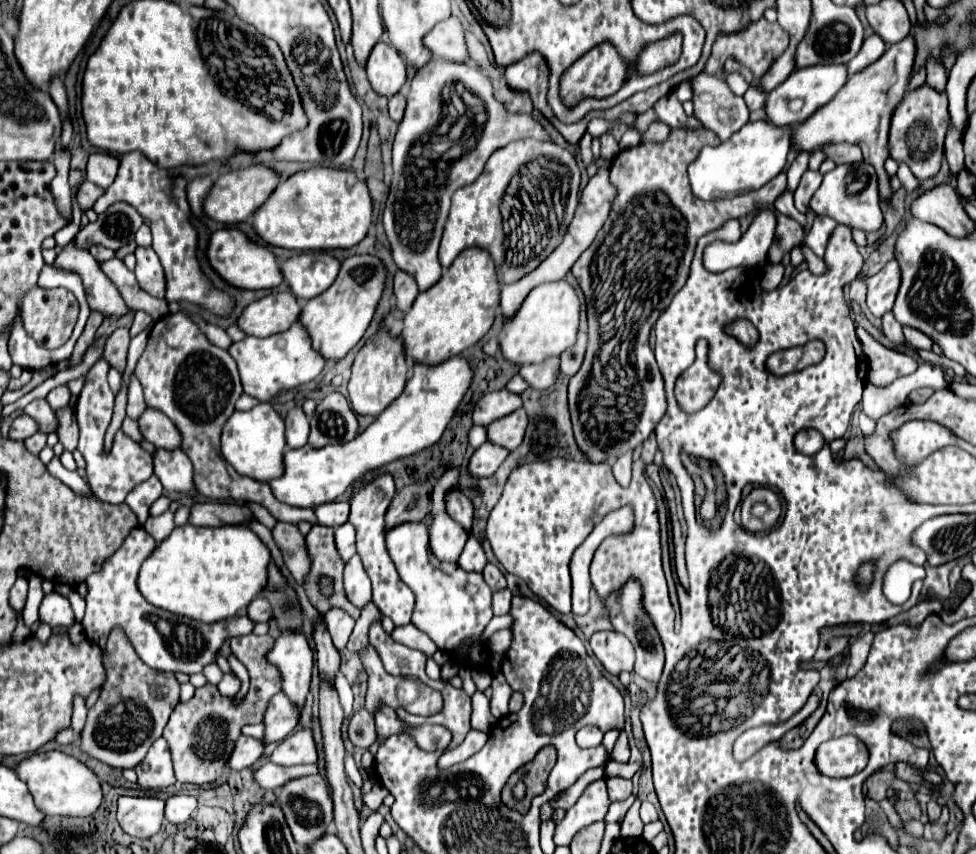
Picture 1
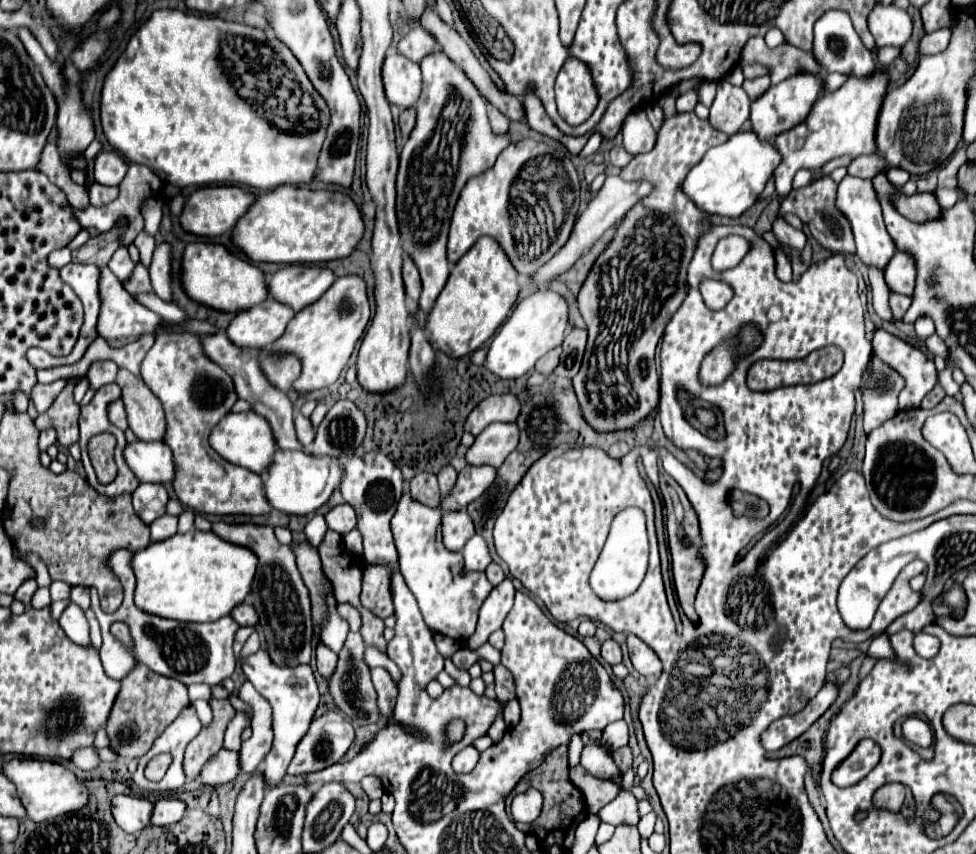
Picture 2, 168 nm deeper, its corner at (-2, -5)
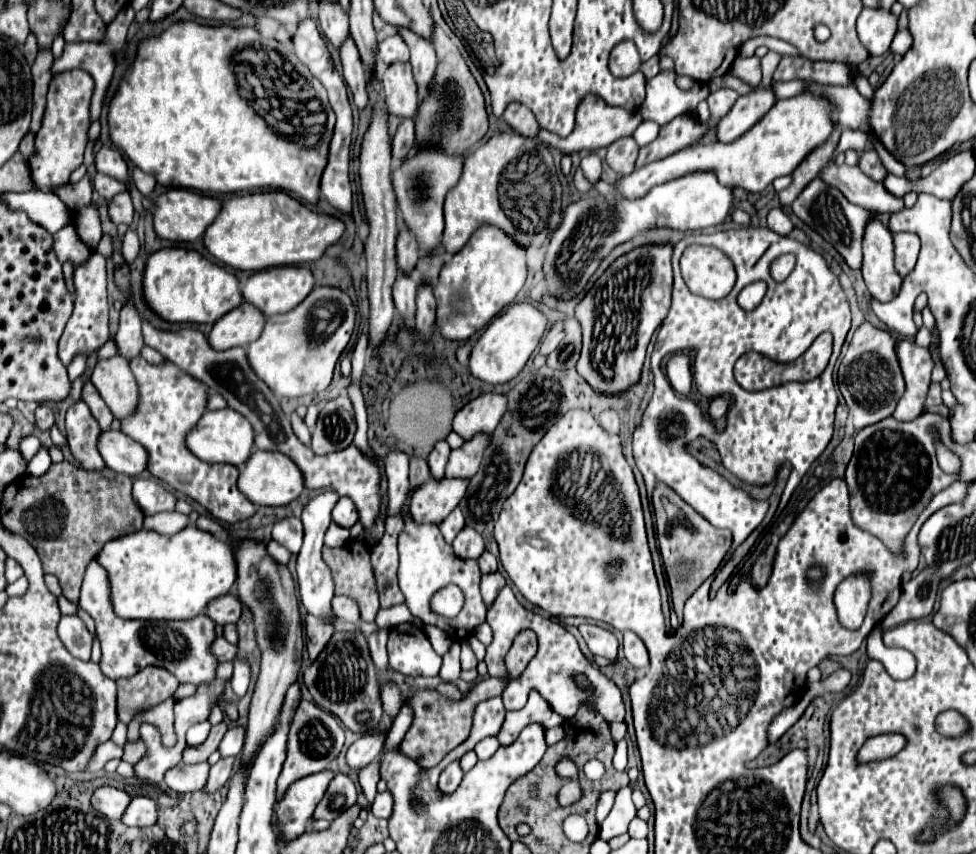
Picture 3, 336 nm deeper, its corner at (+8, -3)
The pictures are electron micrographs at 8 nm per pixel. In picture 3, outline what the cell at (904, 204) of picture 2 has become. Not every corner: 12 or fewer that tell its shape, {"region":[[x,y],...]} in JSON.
{"region":[[829,163],[821,173],[847,201],[871,213],[899,213],[903,199],[859,167]]}

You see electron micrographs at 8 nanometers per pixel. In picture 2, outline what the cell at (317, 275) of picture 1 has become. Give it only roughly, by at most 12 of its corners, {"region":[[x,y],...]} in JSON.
{"region":[[285,265],[269,295],[295,313],[335,281],[317,265]]}

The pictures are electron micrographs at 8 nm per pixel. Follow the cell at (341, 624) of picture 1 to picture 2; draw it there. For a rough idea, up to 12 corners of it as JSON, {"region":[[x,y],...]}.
{"region":[[339,603],[351,631],[359,631],[361,615],[353,605]]}

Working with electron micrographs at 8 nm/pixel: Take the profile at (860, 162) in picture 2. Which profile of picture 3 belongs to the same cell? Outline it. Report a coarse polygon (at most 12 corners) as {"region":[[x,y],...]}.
{"region":[[861,151],[857,167],[873,181],[883,181],[887,171],[877,151]]}

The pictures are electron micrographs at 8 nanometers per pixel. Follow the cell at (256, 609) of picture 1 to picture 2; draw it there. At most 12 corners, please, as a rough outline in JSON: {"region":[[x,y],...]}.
{"region":[[249,601],[231,611],[237,625],[253,627],[259,619]]}

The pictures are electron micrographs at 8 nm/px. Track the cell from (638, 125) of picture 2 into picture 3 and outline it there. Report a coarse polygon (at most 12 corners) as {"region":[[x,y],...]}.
{"region":[[643,123],[631,137],[639,147],[649,145],[659,135],[659,125]]}

